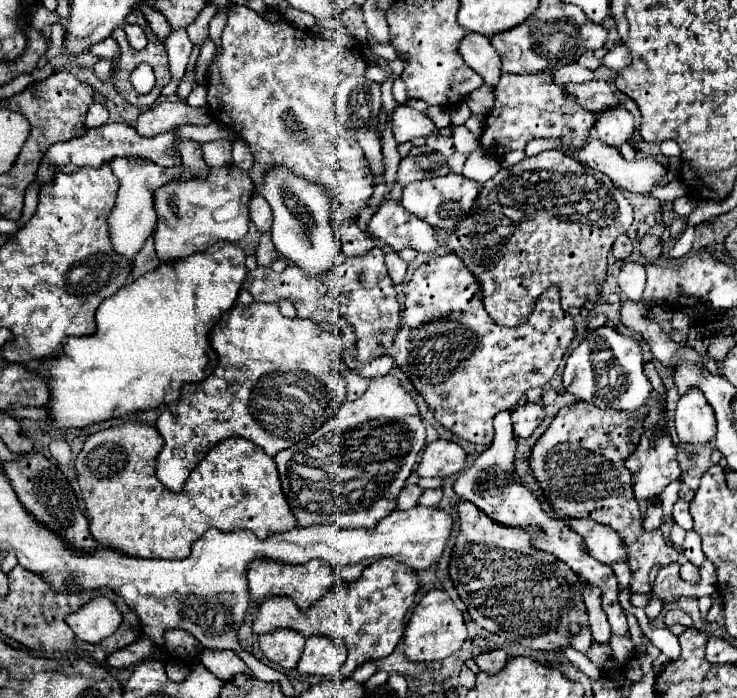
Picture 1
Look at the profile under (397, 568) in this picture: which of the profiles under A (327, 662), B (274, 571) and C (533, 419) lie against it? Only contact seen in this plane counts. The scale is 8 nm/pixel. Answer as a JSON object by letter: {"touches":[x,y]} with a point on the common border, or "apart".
{"A":{"touches":[334,640]},"B":{"touches":[295,602]},"C":"apart"}

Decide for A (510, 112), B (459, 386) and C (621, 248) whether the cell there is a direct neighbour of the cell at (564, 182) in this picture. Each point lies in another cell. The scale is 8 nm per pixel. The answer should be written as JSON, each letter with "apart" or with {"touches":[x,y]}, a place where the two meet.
{"A":{"touches":[514,163]},"B":{"touches":[483,300]},"C":{"touches":[617,237]}}

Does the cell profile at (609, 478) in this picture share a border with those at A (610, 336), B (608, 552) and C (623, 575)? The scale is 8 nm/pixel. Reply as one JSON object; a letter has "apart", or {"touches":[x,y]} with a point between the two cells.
{"A":{"touches":[623,410]},"B":{"touches":[617,533]},"C":{"touches":[631,575]}}

